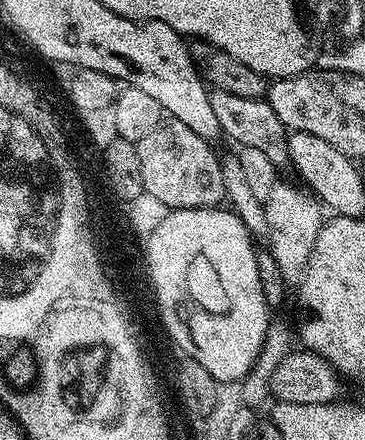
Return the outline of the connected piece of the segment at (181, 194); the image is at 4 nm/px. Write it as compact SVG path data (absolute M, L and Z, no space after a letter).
M171 118L165 119L146 138L142 138L136 148L141 162L143 191L164 202L169 210L214 208L225 199L221 157L212 149L215 147L194 134L190 126Z

